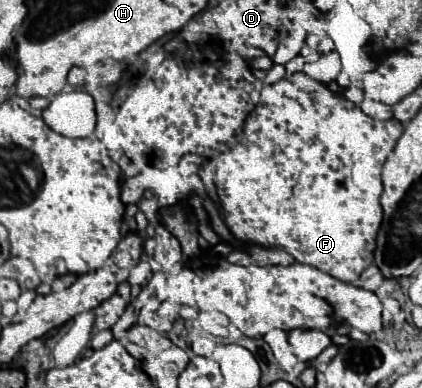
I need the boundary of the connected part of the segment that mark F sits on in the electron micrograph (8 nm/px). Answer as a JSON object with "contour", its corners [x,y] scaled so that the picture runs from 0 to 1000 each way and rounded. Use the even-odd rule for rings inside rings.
{"contour":[[[697,191],[697,196],[678,196],[668,206],[659,206],[654,216],[626,222],[621,227],[621,258],[616,268],[597,284],[597,294],[588,299],[559,371],[531,392],[521,402],[521,423],[512,438],[512,479],[517,479],[517,505],[536,552],[536,577],[545,588],[545,598],[578,629],[611,629],[611,634],[659,634],[673,639],[697,670],[744,686],[810,727],[844,727],[853,701],[863,691],[872,691],[886,675],[886,639],[891,639],[891,598],[900,588],[905,572],[905,531],[900,531],[900,485],[905,485],[905,464],[900,464],[900,438],[905,423],[915,412],[915,402],[929,392],[938,361],[948,356],[957,325],[943,309],[886,309],[877,299],[867,299],[848,268],[820,258],[815,247],[796,247],[787,242],[768,216],[739,206],[725,191]]]}

